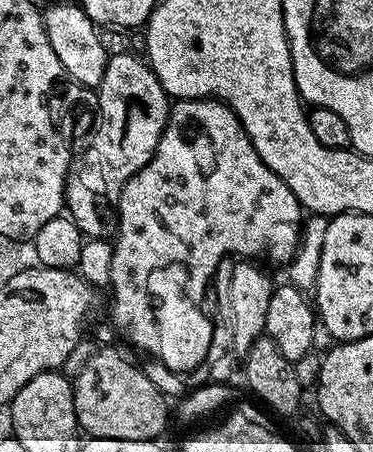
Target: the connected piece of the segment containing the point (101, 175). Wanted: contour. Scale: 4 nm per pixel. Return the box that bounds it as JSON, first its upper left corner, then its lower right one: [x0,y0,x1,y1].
[64,51,171,238]

